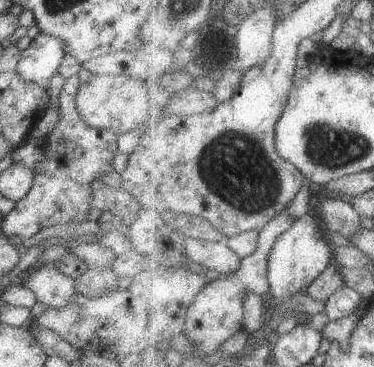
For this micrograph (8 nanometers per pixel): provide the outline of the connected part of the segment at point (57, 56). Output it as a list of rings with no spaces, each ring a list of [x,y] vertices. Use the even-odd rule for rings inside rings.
[[[40,33],[27,49],[20,51],[17,73],[28,82],[48,86],[65,57],[64,43],[53,36]]]

